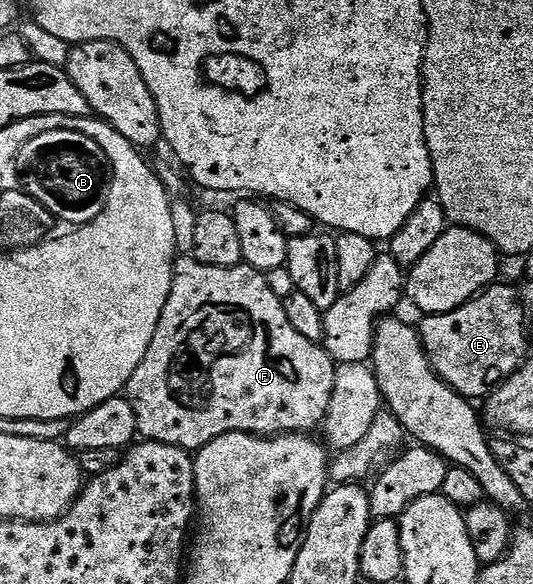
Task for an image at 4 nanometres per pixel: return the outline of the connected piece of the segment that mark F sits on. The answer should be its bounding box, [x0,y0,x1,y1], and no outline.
[124,255,336,451]

